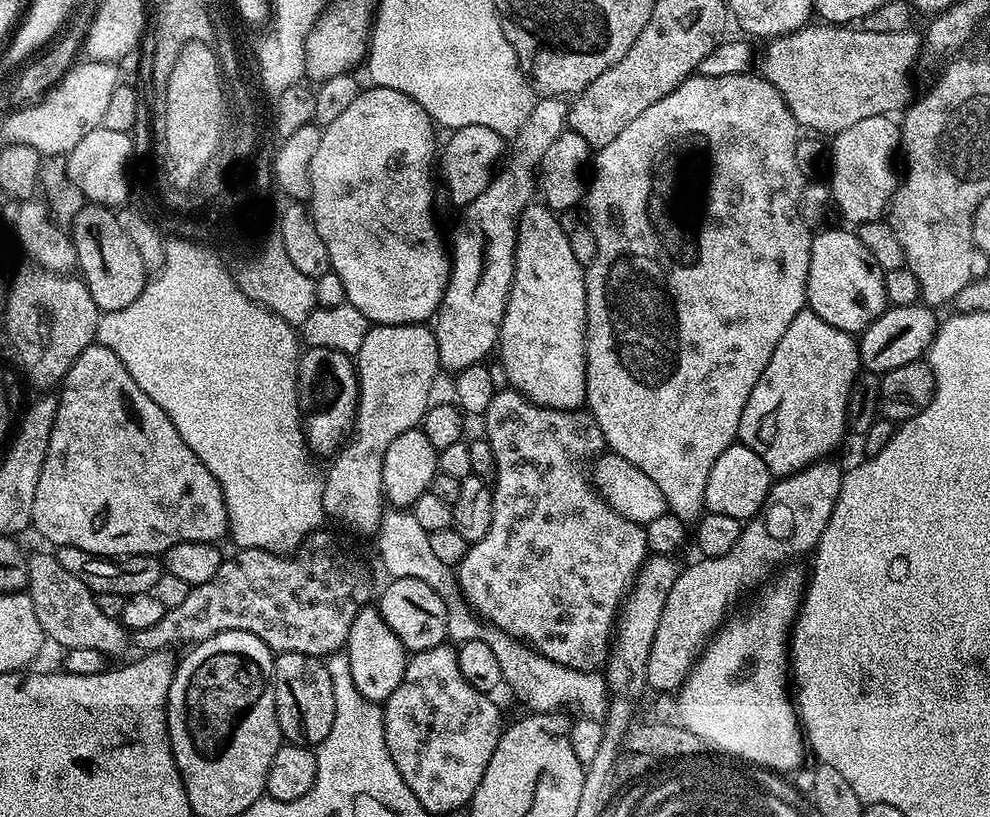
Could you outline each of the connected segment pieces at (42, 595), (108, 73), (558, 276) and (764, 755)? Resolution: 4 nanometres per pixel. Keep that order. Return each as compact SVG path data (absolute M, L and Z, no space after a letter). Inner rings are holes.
M36 552L28 556L26 591L34 602L38 614L38 626L49 641L61 644L61 649L98 650L106 658L124 656L130 649L130 632L119 619L106 618L98 608L97 593L92 592L70 570L62 567L49 552Z
M89 59L83 63L74 63L43 98L8 114L4 120L5 141L30 146L41 157L67 154L90 130L101 127L110 94L114 94L122 76L116 73L115 63Z
M533 202L524 209L523 219L518 232L512 289L500 327L498 356L500 352L504 372L515 391L544 408L570 412L585 403L588 361L586 268L574 258L570 238L551 208Z
M776 588L765 594L760 609L749 620L729 619L704 650L700 657L704 664L692 672L688 688L684 688L684 700L680 700L682 716L679 720L688 720L688 728L696 728L700 736L716 740L716 744L720 744L720 748L728 748L728 752L736 752L741 760L780 774L788 774L786 772L791 768L799 766L804 752L806 756L806 744L789 688L790 633L797 611L798 592L792 588ZM743 664L748 664L748 677L744 684L740 684L740 667Z

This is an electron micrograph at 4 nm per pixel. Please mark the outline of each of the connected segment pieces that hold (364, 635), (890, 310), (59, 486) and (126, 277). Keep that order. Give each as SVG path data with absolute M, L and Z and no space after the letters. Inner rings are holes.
M365 606L350 626L346 655L350 662L350 674L354 677L358 692L368 700L383 702L394 694L394 690L398 690L398 682L402 682L402 674L406 674L410 653L386 626L379 607Z
M917 302L906 306L889 306L882 315L864 329L858 336L860 362L867 371L883 374L890 370L898 370L898 366L906 366L910 362L921 359L927 353L936 337L938 319L931 307Z
M94 342L89 348L82 350L82 354L78 354L78 358L70 366L68 375L59 385L58 399L60 405L54 418L54 430L50 430L50 450L46 450L46 462L42 462L38 490L34 490L31 522L31 527L37 528L52 543L52 546L56 548L74 546L78 550L86 550L95 556L113 558L159 557L168 552L170 546L178 546L182 542L216 544L224 535L229 535L226 502L214 474L210 474L210 470L206 470L206 466L202 466L198 454L194 454L194 450L190 450L190 446L186 446L186 442L182 442L182 434L178 434L178 430L174 430L174 422L170 422L166 410L162 410L162 406L158 406L158 402L154 402L154 398L150 398L150 394L146 394L146 390L142 390L142 386L138 386L138 382L134 382L134 378L130 378L130 370L126 370L122 358L118 358L118 354L114 350L110 350L108 345Z
M89 203L75 213L76 225L70 228L70 239L76 246L76 262L84 285L99 306L101 313L122 310L142 294L146 283L146 269L136 243L124 230L123 223L113 209ZM145 275L145 276L144 276Z

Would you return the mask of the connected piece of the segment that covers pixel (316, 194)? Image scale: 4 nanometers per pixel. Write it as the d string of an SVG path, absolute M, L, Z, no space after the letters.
M368 86L354 98L354 102L350 102L350 106L346 106L343 114L338 114L338 118L334 118L334 122L327 124L321 131L318 150L314 150L314 158L310 166L312 220L316 223L318 234L322 234L322 242L326 242L326 250L330 250L331 271L336 272L338 278L342 278L345 301L354 305L373 325L423 325L425 322L431 321L440 311L440 303L448 285L450 252L449 249L444 249L444 240L440 237L439 230L436 229L435 218L432 217L432 210L434 210L434 181L432 182L431 164L432 128L434 129L434 122L426 114L426 110L422 110L422 106L418 106L418 102L414 102L406 94L389 88Z

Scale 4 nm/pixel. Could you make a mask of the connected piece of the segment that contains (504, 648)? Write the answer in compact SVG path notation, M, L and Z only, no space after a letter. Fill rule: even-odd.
M485 626L480 631L478 641L484 641L498 659L501 679L509 686L511 692L533 713L559 711L560 707L573 706L580 710L585 719L605 719L609 713L608 696L610 689L605 675L601 671L582 672L573 668L562 666L552 659L546 658L535 649L505 632L494 627Z

